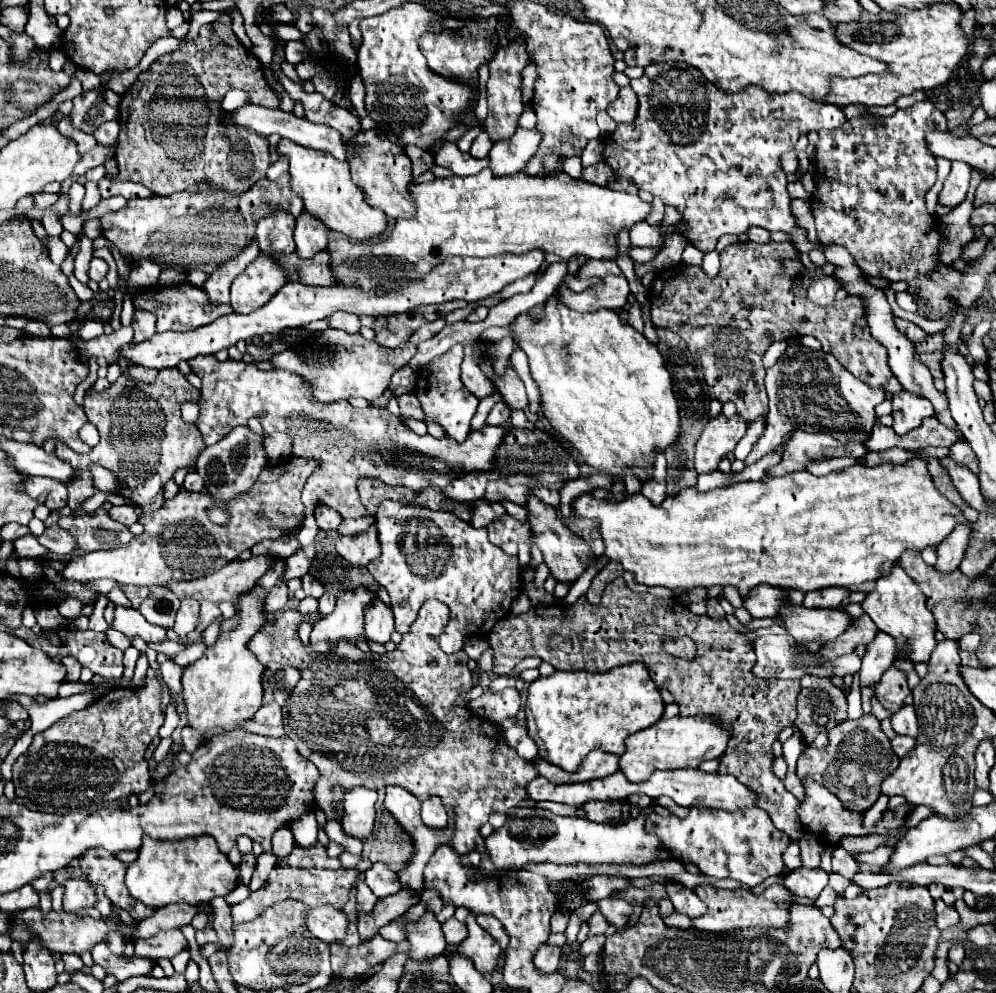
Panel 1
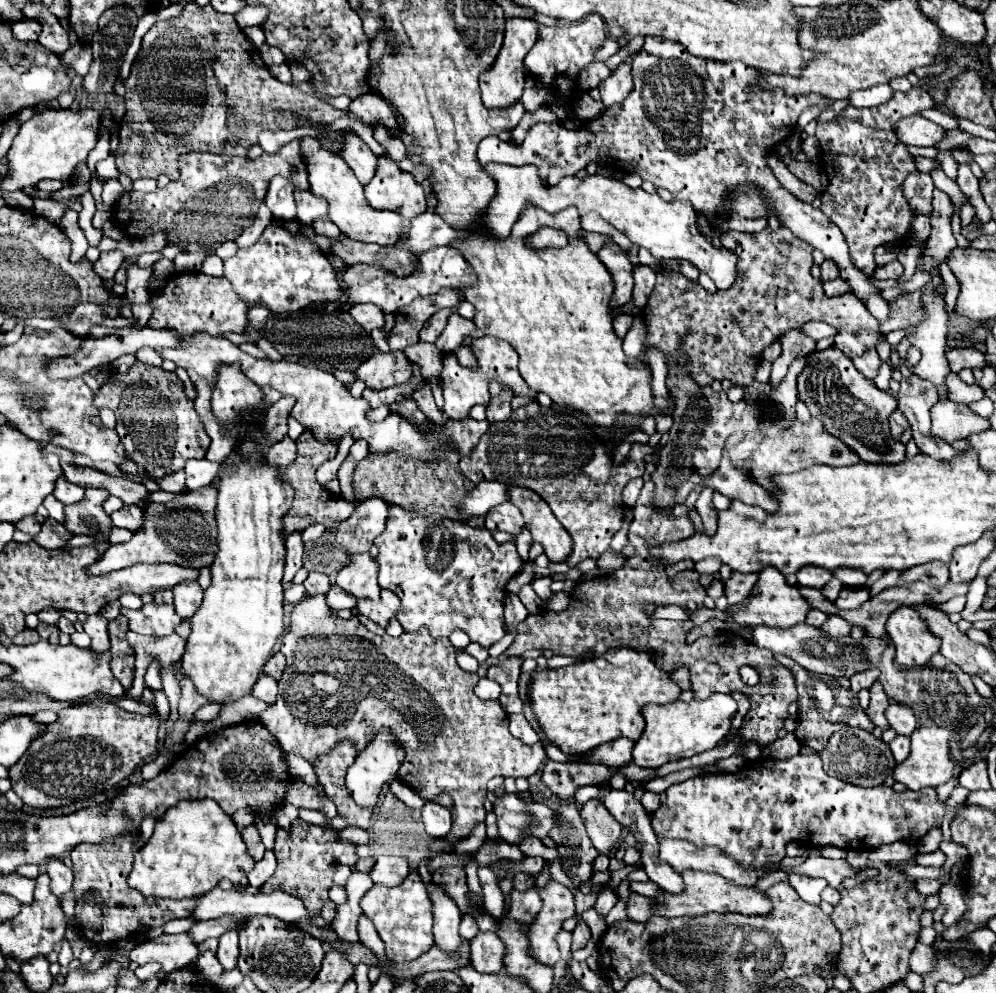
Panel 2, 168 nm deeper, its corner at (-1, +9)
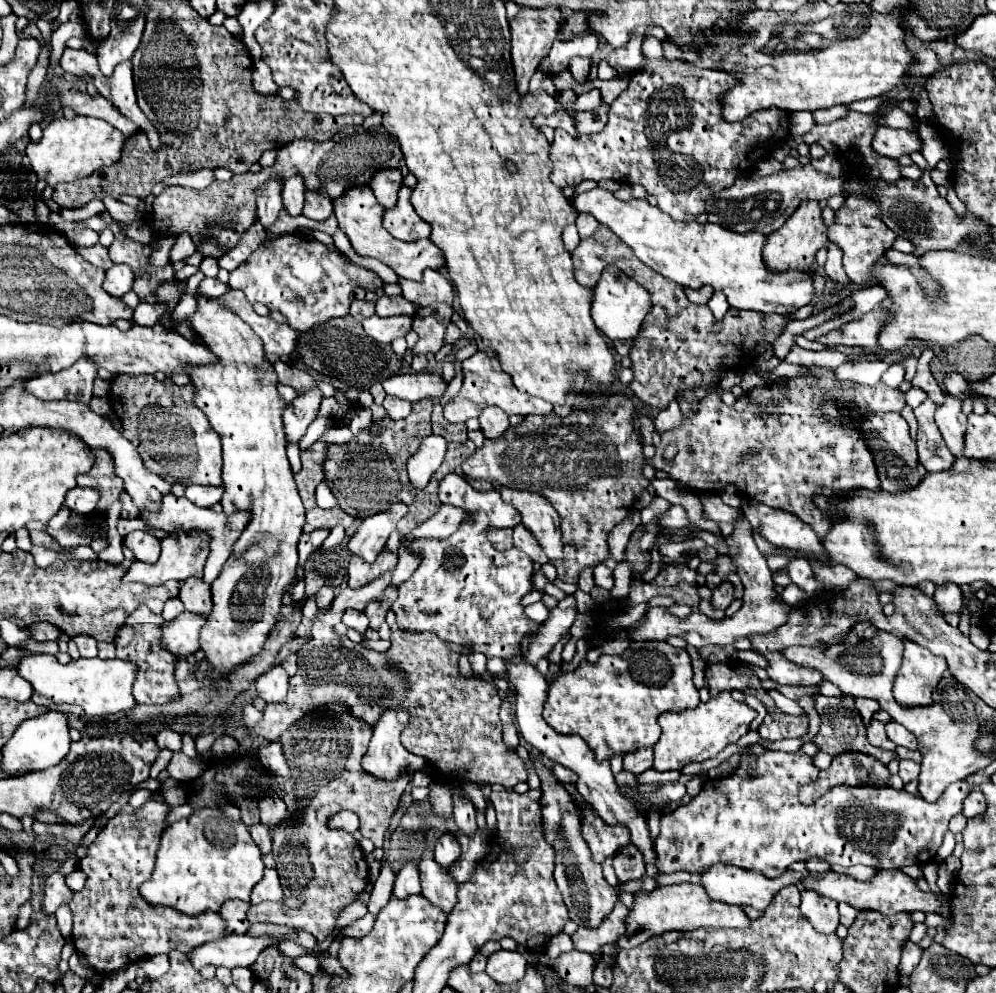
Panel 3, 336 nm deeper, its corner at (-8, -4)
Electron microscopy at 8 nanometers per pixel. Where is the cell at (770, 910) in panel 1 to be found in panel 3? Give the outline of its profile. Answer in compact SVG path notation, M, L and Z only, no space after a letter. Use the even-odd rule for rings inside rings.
M683 883L683 885L667 885L659 887L651 893L635 893L635 903L625 917L625 935L617 939L617 947L633 949L639 943L647 941L653 935L661 935L667 931L695 931L699 927L705 929L719 929L719 927L733 927L743 929L751 921L737 905L727 905L721 901L713 901L703 887Z

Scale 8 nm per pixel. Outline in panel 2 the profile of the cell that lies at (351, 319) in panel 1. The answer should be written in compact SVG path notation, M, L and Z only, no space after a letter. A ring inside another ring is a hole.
M354 304L348 314L354 318L356 324L364 328L364 332L372 332L374 328L384 326L384 312L376 308L376 304Z

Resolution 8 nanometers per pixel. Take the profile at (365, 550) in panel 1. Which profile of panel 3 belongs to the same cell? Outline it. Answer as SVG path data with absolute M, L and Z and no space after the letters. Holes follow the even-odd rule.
M401 503L401 507L367 517L361 523L361 527L357 529L357 533L349 539L349 545L347 545L349 551L353 555L363 557L367 563L375 561L375 557L381 553L389 533L397 527L397 521L407 515L407 511L409 511L407 505Z

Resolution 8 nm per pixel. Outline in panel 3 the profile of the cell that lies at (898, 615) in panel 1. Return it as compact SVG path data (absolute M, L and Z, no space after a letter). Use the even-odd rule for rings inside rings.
M905 641L903 663L893 685L895 701L905 709L933 705L931 693L945 671L947 663L943 661L943 657L937 657L929 649Z

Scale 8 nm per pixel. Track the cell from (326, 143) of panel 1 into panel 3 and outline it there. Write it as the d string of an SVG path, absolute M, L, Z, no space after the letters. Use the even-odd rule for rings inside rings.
M383 169L383 173L379 173L379 177L375 177L375 181L371 181L371 189L373 189L377 201L387 209L395 207L401 185L403 185L403 175L399 169Z

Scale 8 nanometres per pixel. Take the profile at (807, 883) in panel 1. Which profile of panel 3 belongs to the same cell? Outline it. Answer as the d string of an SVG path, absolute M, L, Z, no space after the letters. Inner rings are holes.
M801 891L801 913L807 917L807 921L813 925L819 933L835 933L839 925L839 911L837 901L829 897L821 897L819 893Z

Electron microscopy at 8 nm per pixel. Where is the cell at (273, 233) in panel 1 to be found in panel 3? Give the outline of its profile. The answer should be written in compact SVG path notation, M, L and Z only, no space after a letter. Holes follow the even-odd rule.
M289 177L283 187L283 205L289 215L301 215L303 209L303 177Z

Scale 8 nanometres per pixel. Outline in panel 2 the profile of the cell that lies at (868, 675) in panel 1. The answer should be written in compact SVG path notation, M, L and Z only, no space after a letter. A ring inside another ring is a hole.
M876 668L854 674L854 676L850 678L850 682L852 682L852 690L854 690L854 692L860 692L862 688L870 688L870 686L874 684L874 680L878 678L878 674L880 674L880 670L876 670Z

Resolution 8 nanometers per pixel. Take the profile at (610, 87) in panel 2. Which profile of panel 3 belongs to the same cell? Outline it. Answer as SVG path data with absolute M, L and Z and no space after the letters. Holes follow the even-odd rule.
M639 27L631 34L631 38L627 41L625 47L621 49L613 49L613 53L609 55L609 65L615 67L617 71L621 71L621 75L629 75L635 73L633 67L639 65L643 61L643 51L641 51L641 41L644 39L646 32L645 27Z

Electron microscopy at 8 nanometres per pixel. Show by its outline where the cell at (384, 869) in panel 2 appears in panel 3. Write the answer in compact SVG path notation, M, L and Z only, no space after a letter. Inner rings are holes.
M405 863L403 869L397 873L393 895L399 899L405 899L409 895L421 893L421 879L419 879L419 867L415 863Z

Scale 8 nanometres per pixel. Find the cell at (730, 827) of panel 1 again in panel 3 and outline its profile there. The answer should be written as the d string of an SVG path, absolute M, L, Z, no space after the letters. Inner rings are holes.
M743 749L743 751L741 751L741 763L739 763L739 767L737 767L731 775L727 775L727 777L723 777L723 779L705 781L705 783L703 783L703 791L701 791L697 797L693 797L689 805L681 805L679 809L675 809L675 811L671 811L671 813L665 813L665 815L661 817L661 833L659 833L657 841L655 841L657 869L659 869L659 873L675 873L675 871L703 873L703 871L707 871L711 865L723 863L723 865L735 865L735 867L741 867L741 869L759 871L759 873L765 875L765 877L779 877L779 875L789 867L789 863L793 863L793 861L807 861L807 859L811 859L811 857L819 857L819 859L825 859L825 861L831 863L831 865L837 863L837 865L841 865L841 867L851 867L851 865L861 863L861 865L873 867L873 869L877 869L877 871L881 871L881 869L903 869L903 867L907 867L907 865L927 865L927 863L931 863L931 861L935 859L935 855L937 855L937 851L939 851L939 847L941 847L943 835L945 835L947 829L949 829L947 825L949 825L951 817L955 817L957 813L961 813L963 801L965 801L965 797L971 793L971 785L969 785L969 783L957 781L957 783L951 783L951 785L945 789L945 793L943 793L943 797L941 797L939 801L927 803L927 801L923 801L923 797L919 797L919 795L911 795L911 793L907 793L905 789L899 789L899 791L897 791L897 789L893 789L893 787L887 787L886 784L881 786L873 785L862 787L838 785L825 793L815 805L811 805L811 807L801 805L799 799L797 799L799 787L801 787L801 785L807 785L807 783L811 783L811 781L815 781L817 775L819 775L819 769L813 765L813 759L811 759L809 755L805 755L803 751L797 751L797 753L765 751L763 755L757 757L757 755L753 755L751 751Z

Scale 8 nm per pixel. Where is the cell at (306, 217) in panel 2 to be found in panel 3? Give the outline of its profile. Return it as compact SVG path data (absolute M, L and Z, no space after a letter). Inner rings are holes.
M307 191L305 207L303 207L305 217L315 219L315 221L325 221L331 213L333 213L333 199L331 197L327 197L325 193Z

